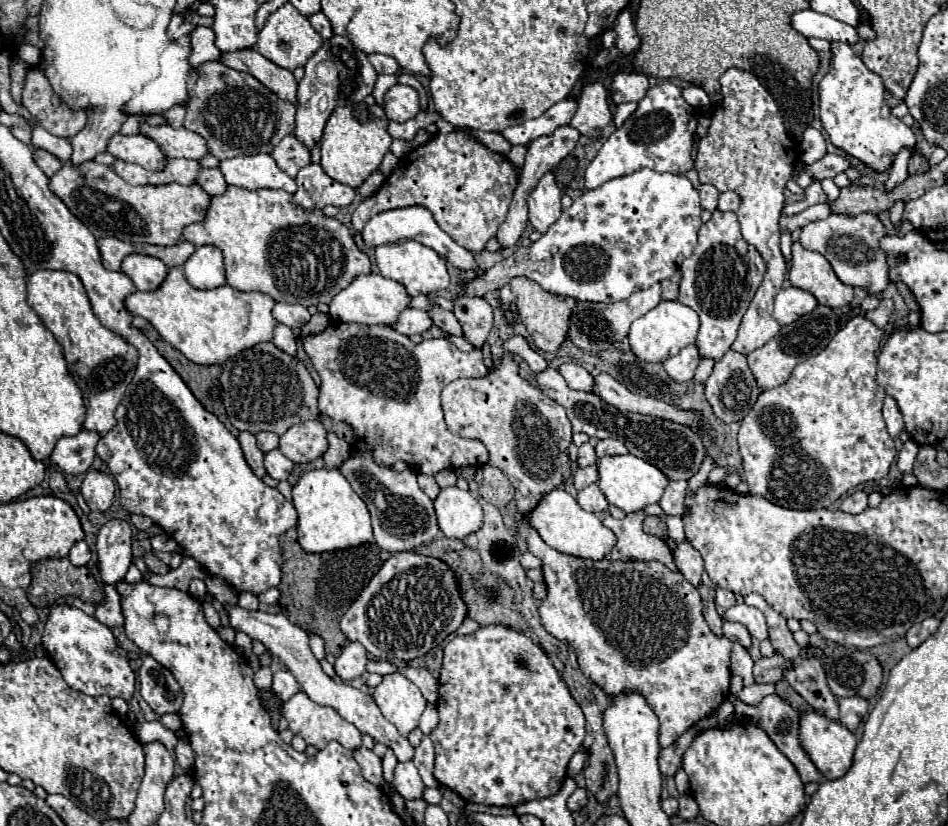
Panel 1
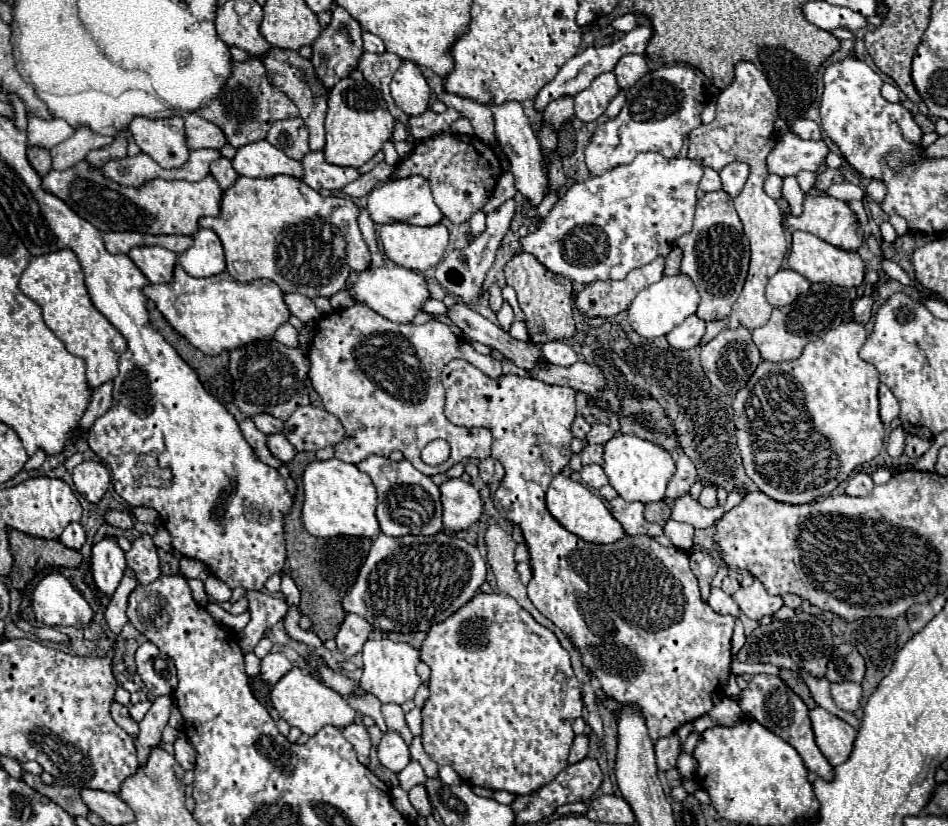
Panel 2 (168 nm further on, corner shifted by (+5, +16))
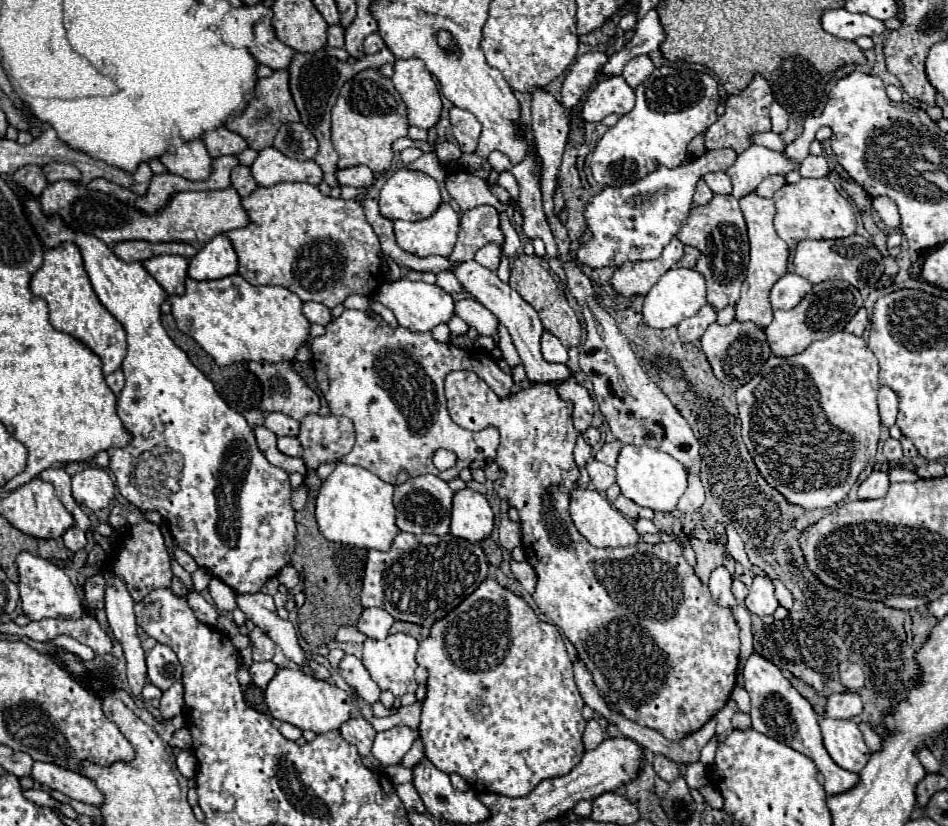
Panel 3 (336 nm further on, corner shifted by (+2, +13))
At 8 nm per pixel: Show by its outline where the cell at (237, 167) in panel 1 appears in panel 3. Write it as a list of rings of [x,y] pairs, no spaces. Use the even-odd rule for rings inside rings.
[[[276,147],[262,149],[250,167],[260,187],[272,187],[282,181],[306,181],[320,185],[322,169],[314,161],[298,161],[282,155]]]

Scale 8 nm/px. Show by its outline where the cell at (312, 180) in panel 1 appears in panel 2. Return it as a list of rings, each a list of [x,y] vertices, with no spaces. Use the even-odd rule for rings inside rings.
[[[309,152],[301,160],[303,164],[303,182],[311,186],[313,190],[341,190],[349,182],[359,178],[359,172],[355,168],[341,168],[335,164],[327,164],[323,158],[323,152]]]

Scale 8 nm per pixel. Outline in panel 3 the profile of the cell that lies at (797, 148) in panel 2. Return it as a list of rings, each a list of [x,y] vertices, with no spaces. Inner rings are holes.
[[[750,145],[746,151],[742,151],[736,159],[736,163],[726,171],[732,179],[734,191],[732,195],[736,199],[752,193],[762,179],[768,175],[786,175],[788,171],[798,169],[798,163],[792,159],[786,159],[784,153],[772,151],[760,145]]]

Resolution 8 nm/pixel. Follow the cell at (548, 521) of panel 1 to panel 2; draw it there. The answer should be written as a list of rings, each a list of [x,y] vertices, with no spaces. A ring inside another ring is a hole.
[[[557,474],[553,478],[553,482],[547,488],[547,496],[545,496],[545,504],[547,510],[551,512],[551,516],[571,534],[583,538],[585,542],[593,542],[593,544],[613,544],[617,540],[621,540],[625,536],[621,524],[611,516],[611,512],[607,510],[607,506],[603,504],[603,500],[593,494],[589,488],[585,488],[581,482],[571,480],[565,474]]]

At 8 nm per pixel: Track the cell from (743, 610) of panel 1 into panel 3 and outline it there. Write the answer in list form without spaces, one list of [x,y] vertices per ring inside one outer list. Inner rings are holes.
[[[762,575],[754,577],[752,593],[748,595],[746,605],[758,617],[774,613],[774,609],[778,607],[778,601],[774,597],[774,587],[772,587],[772,579],[770,577],[762,577]]]

